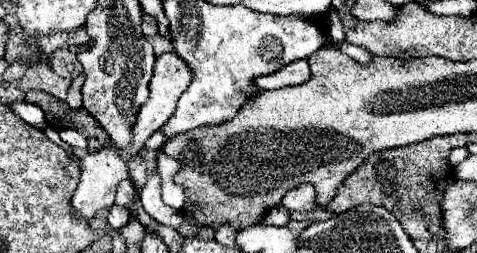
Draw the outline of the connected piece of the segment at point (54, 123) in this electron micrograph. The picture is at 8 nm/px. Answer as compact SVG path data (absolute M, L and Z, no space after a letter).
M32 91L28 95L28 101L44 111L46 121L52 129L80 131L88 139L88 151L98 151L100 147L106 147L110 143L110 137L108 133L104 133L104 127L90 113L84 113L84 109L72 109L64 101L58 101L56 97L44 91Z

